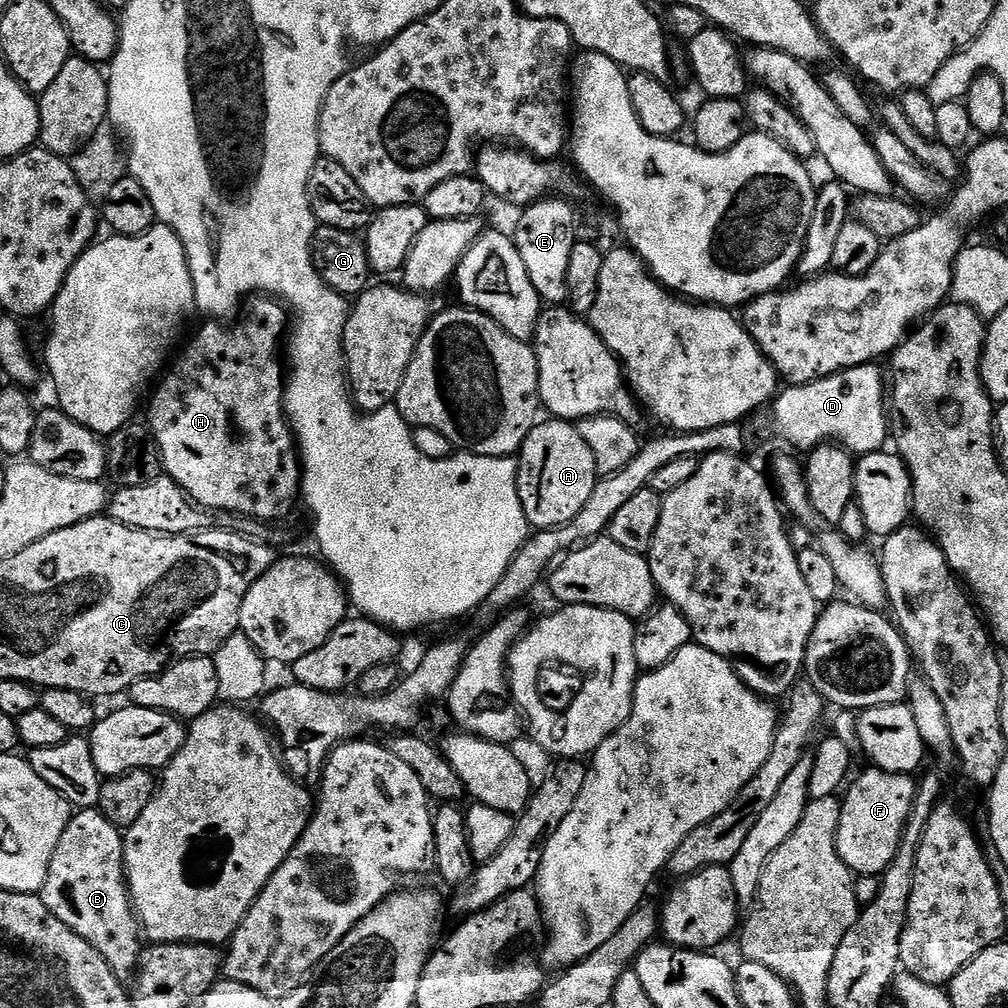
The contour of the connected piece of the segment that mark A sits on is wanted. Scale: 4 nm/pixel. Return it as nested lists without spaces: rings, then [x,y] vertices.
[[[548,418],[545,421],[545,424],[544,421],[537,423],[521,446],[516,469],[518,498],[522,502],[522,510],[529,525],[536,530],[560,528],[563,524],[570,523],[580,513],[582,506],[590,502],[598,479],[594,454],[590,454],[590,446],[586,446],[579,427],[575,423],[555,418]]]

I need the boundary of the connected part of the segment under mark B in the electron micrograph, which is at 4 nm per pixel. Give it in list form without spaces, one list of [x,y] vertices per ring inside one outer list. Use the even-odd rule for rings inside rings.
[[[96,808],[77,811],[62,830],[54,858],[50,862],[42,899],[50,914],[70,926],[74,934],[90,942],[90,946],[94,946],[94,950],[102,954],[102,958],[117,976],[124,978],[127,977],[127,972],[128,975],[135,973],[142,951],[142,929],[136,910],[132,907],[132,898],[128,895],[128,878],[124,874],[124,837],[121,829],[115,828]]]

